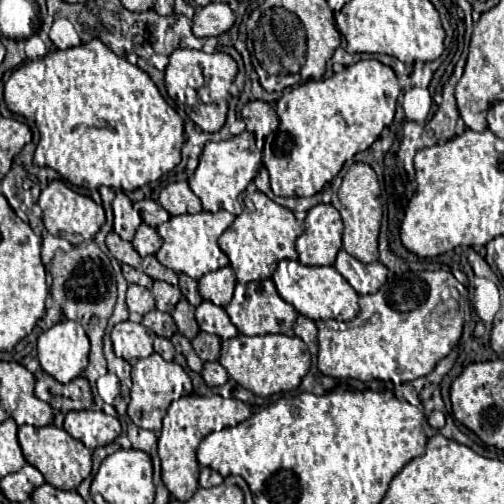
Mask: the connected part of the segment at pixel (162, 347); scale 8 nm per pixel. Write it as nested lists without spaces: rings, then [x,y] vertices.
[[[155,337],[155,351],[165,359],[165,361],[173,361],[173,345],[169,339],[163,339],[163,337]]]

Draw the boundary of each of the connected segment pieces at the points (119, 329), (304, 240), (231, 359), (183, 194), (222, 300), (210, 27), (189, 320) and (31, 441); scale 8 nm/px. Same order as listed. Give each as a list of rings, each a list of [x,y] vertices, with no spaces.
[[[133,321],[117,323],[111,331],[115,355],[129,363],[135,363],[137,359],[149,357],[153,353],[153,337],[155,335],[147,327]]]
[[[315,205],[303,221],[303,235],[295,247],[303,265],[333,265],[341,249],[343,223],[333,205]]]
[[[237,335],[233,339],[221,341],[221,357],[219,363],[227,369],[229,377],[235,379],[241,387],[249,389],[259,397],[269,397],[273,393],[287,393],[297,389],[305,373],[311,365],[311,355],[307,353],[307,345],[299,337],[289,335],[261,335],[247,337]]]
[[[187,181],[167,185],[159,195],[159,203],[163,205],[163,209],[167,209],[169,215],[185,215],[201,211],[201,201],[189,189]]]
[[[227,265],[223,269],[217,269],[213,273],[207,273],[205,277],[199,279],[199,293],[203,299],[219,305],[219,307],[227,307],[231,297],[233,297],[233,289],[235,289],[235,273],[233,269]]]
[[[211,3],[205,5],[199,13],[193,17],[193,35],[195,37],[209,37],[209,35],[221,35],[229,31],[235,23],[235,13],[227,3]]]
[[[183,297],[175,311],[173,311],[173,319],[175,319],[175,325],[177,325],[177,331],[187,337],[187,339],[193,339],[197,333],[199,333],[199,325],[193,317],[193,307],[189,305],[189,301]]]
[[[21,425],[19,445],[27,463],[37,467],[43,473],[45,481],[57,489],[77,489],[79,483],[91,475],[91,451],[81,441],[73,439],[65,429],[59,429],[55,425],[45,425],[39,429],[31,425]]]

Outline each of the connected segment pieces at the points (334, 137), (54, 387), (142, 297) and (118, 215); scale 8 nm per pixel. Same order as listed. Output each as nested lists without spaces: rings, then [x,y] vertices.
[[[375,59],[359,61],[329,79],[307,81],[285,91],[275,105],[279,129],[269,149],[263,149],[263,165],[269,171],[273,193],[281,197],[319,193],[347,159],[369,149],[393,121],[399,91],[393,69]]]
[[[43,375],[37,379],[35,395],[41,401],[49,403],[53,409],[59,409],[61,413],[91,409],[91,405],[93,405],[91,387],[85,377],[77,377],[71,383],[63,385],[63,383],[55,381],[51,375]]]
[[[129,285],[127,289],[127,307],[131,313],[137,313],[137,315],[147,315],[149,311],[155,309],[155,301],[151,297],[151,293],[141,287],[141,285]]]
[[[117,191],[117,197],[113,201],[113,213],[115,213],[115,233],[121,239],[131,241],[137,227],[141,225],[141,215],[133,209],[133,203],[123,191]]]

